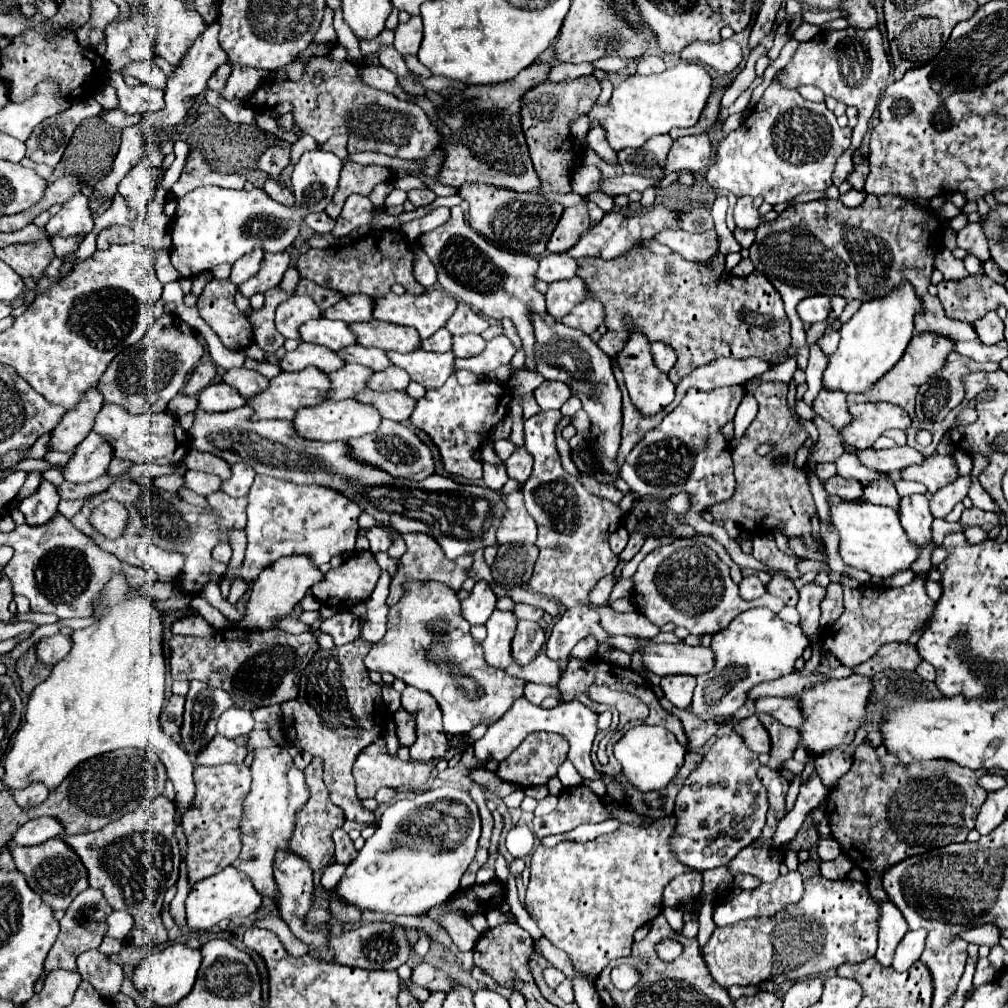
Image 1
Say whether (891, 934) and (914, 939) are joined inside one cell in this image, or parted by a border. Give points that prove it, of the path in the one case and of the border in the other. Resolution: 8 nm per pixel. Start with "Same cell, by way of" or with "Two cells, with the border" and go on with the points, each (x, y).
Two cells, with the border (892, 967), (897, 946), (910, 929)

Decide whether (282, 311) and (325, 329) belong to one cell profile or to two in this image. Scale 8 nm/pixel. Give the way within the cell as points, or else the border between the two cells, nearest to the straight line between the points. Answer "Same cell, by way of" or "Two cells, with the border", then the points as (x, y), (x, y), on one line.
Two cells, with the border (300, 340), (299, 326), (301, 324), (307, 323), (309, 320), (316, 320), (320, 317)

